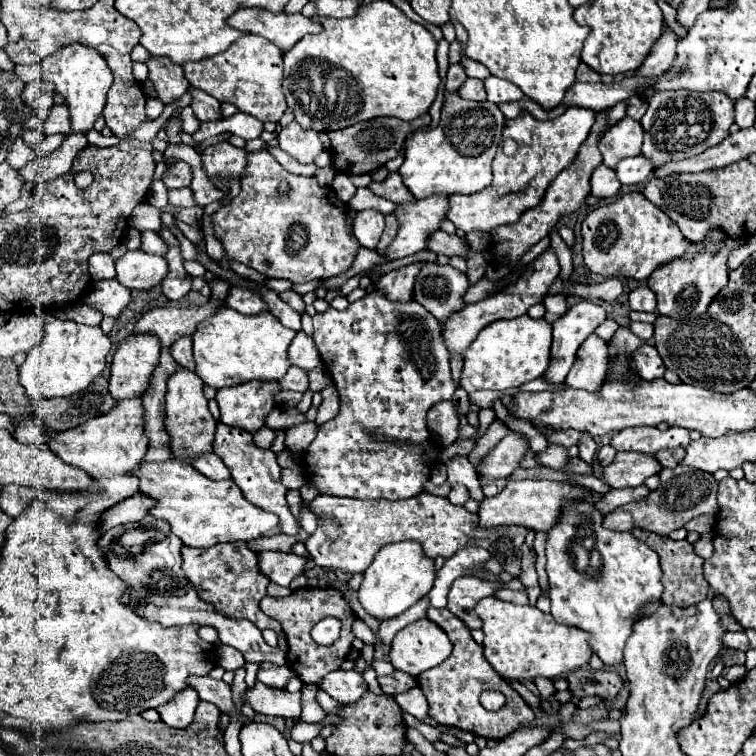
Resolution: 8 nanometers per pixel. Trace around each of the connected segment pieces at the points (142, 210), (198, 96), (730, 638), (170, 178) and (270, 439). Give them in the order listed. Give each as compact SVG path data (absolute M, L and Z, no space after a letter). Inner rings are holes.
M141 202L141 204L133 210L129 222L131 222L131 226L133 226L135 230L139 230L139 232L145 232L145 230L155 230L155 232L159 232L159 230L161 230L161 210L155 208L155 206L151 206L149 202Z
M189 88L193 100L191 100L191 108L193 108L193 114L201 120L201 122L215 122L215 120L221 120L221 102L215 100L213 96L197 90L197 88Z
M727 632L723 636L723 644L731 646L731 648L739 648L743 652L747 652L747 648L749 648L749 640L747 640L745 632Z
M177 162L163 174L163 182L167 188L185 188L191 184L191 166L187 162Z
M265 426L263 430L257 432L257 436L253 438L253 442L255 442L259 448L271 448L271 444L275 442L275 438L277 438L277 432Z

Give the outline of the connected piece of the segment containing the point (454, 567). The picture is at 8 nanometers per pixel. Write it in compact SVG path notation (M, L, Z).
M467 546L467 548L459 550L459 554L453 554L451 560L447 558L443 568L437 572L433 590L427 594L431 600L431 606L435 606L435 608L447 606L447 592L449 592L453 580L459 576L475 576L475 578L481 578L487 582L499 582L499 576L485 568L487 560L489 560L489 552L479 546Z

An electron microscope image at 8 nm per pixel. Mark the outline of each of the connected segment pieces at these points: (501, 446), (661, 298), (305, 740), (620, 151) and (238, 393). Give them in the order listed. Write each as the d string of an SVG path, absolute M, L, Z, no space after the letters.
M509 432L493 450L481 458L481 464L475 468L479 482L487 484L497 478L507 478L515 468L519 468L519 460L527 448L529 444L523 434Z
M727 238L727 246L721 252L715 254L699 254L693 260L671 260L657 268L649 276L649 288L657 296L655 314L669 316L669 318L695 318L707 310L707 306L713 302L713 298L719 294L719 290L727 284L729 272L727 272L727 256L733 248L741 246L741 240Z
M309 726L309 728L291 728L289 730L289 736L291 740L295 742L301 742L301 744L309 744L317 734L319 734L319 728L321 726Z
M623 118L607 130L607 134L599 142L599 150L603 154L603 164L615 168L623 158L639 156L643 144L643 128L633 118Z
M243 382L243 386L217 390L221 422L255 434L265 426L265 418L273 410L273 396L279 392L277 382Z

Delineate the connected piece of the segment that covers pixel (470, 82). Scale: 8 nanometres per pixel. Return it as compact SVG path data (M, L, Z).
M467 78L463 82L463 86L459 86L459 94L467 100L477 100L477 102L483 102L485 100L485 86L483 86L483 80L477 80L477 78Z

